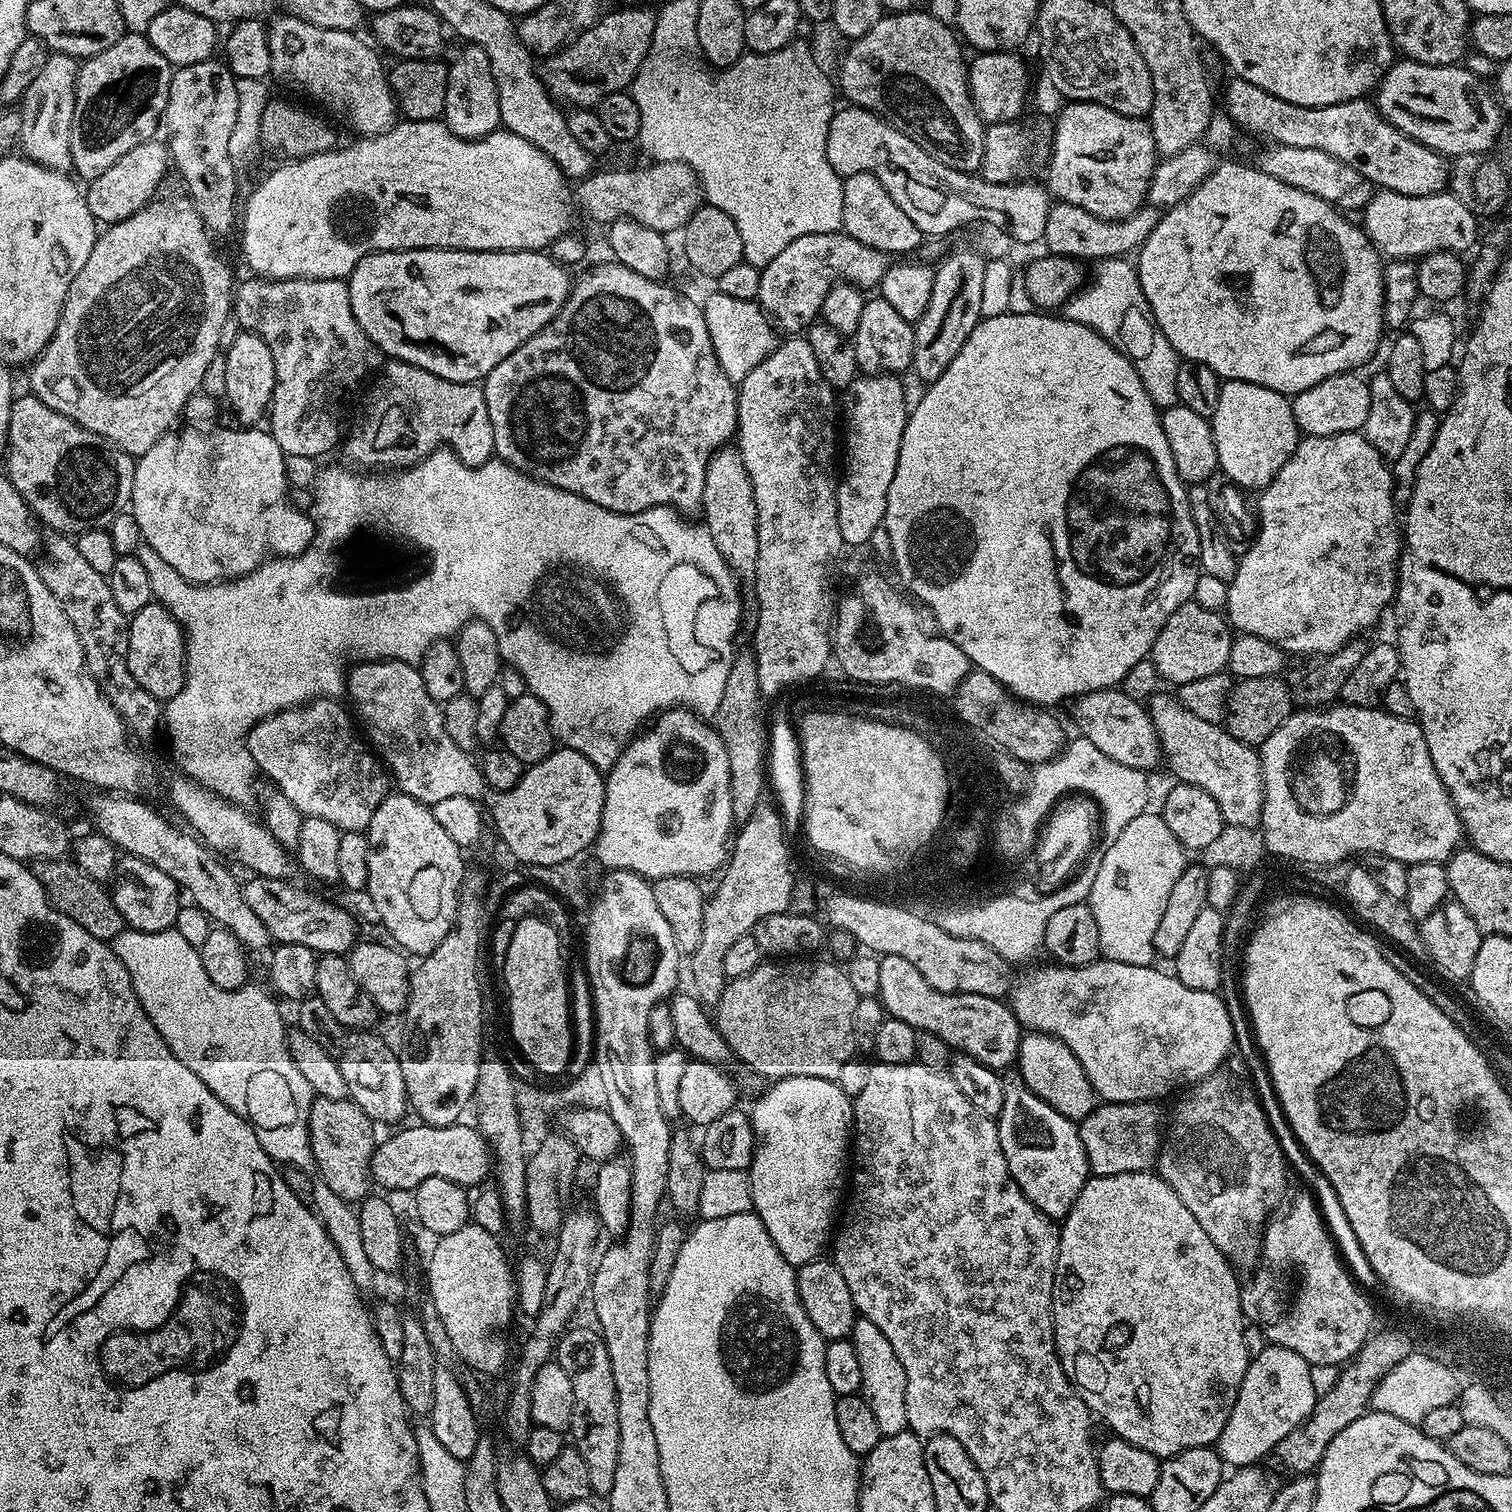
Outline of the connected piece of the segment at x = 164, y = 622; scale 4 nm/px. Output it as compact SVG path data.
M159 602L142 606L128 621L128 665L138 686L155 700L167 702L184 685L184 630Z

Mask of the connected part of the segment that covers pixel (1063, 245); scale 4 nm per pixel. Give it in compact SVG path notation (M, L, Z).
M1053 203L1048 209L1048 217L1046 218L1046 226L1042 229L1044 236L1044 244L1049 253L1054 256L1069 256L1072 260L1081 262L1099 262L1102 260L1110 260L1113 258L1124 258L1129 254L1135 253L1146 242L1146 238L1150 238L1150 234L1154 234L1154 226L1158 226L1162 212L1153 204L1145 203L1137 212L1130 214L1125 220L1103 220L1098 218L1098 214L1090 214L1090 210L1082 210L1082 206L1074 206L1073 204Z

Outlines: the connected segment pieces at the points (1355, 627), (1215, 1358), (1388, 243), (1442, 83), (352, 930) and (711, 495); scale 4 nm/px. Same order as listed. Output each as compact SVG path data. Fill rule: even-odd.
M1363 431L1347 432L1346 434L1330 434L1329 436L1304 436L1300 443L1297 444L1294 454L1286 462L1286 466L1282 466L1282 470L1278 470L1278 474L1271 480L1267 488L1259 493L1260 508L1258 504L1258 531L1255 533L1252 545L1248 548L1248 553L1245 556L1239 557L1236 573L1234 578L1227 585L1228 588L1228 612L1226 611L1227 619L1230 621L1233 629L1239 630L1241 633L1249 632L1258 638L1266 638L1270 642L1274 642L1280 648L1283 648L1285 653L1292 654L1297 652L1300 656L1316 656L1312 658L1323 658L1331 656L1333 652L1338 651L1342 646L1346 646L1351 640L1357 639L1367 628L1372 628L1380 620L1380 615L1384 612L1384 607L1393 603L1396 594L1396 582L1398 579L1398 561L1402 555L1402 524L1401 521L1396 521L1396 507L1398 501L1396 499L1396 482L1392 479L1392 470L1389 461L1385 460L1382 454L1378 454L1378 450L1374 450L1374 446L1370 446L1370 442L1364 436Z
M1152 1170L1131 1172L1130 1174L1110 1174L1109 1176L1089 1175L1088 1181L1082 1186L1082 1194L1078 1194L1074 1206L1059 1225L1059 1230L1060 1245L1058 1246L1056 1273L1054 1274L1054 1286L1052 1287L1052 1332L1056 1336L1056 1353L1060 1359L1062 1370L1066 1374L1066 1378L1071 1382L1072 1387L1079 1390L1082 1402L1086 1402L1089 1412L1092 1413L1093 1417L1100 1419L1101 1416L1104 1419L1104 1424L1112 1431L1109 1433L1113 1437L1130 1442L1158 1458L1176 1456L1179 1452L1185 1452L1191 1448L1206 1448L1215 1445L1226 1426L1226 1418L1230 1418L1230 1410L1234 1410L1234 1402L1238 1398L1238 1390L1242 1386L1242 1378L1246 1378L1246 1370L1248 1369L1248 1361L1250 1359L1248 1344L1244 1341L1246 1321L1244 1318L1244 1308L1240 1305L1242 1284L1241 1281L1236 1281L1237 1269L1225 1258L1222 1250L1218 1250L1218 1246L1214 1246L1214 1242L1210 1242L1210 1234L1206 1234L1206 1230L1202 1230L1202 1226L1198 1226L1198 1218L1194 1218L1194 1214L1190 1214L1190 1210L1186 1210L1186 1205L1182 1202L1182 1198L1178 1198L1178 1194L1174 1194L1174 1190L1170 1190L1168 1183Z
M1376 190L1362 209L1362 216L1362 227L1369 242L1388 260L1416 260L1431 252L1471 253L1478 244L1478 218L1448 190L1421 196Z
M1407 58L1395 61L1377 85L1374 102L1400 132L1455 158L1470 153L1487 153L1499 141L1503 109L1499 101L1465 65L1436 67ZM1401 60L1401 61L1400 61Z
M258 875L248 879L252 880L245 879L242 884L246 903L254 914L258 914L259 921L276 944L306 946L312 952L326 956L344 956L357 944L356 920L346 909L304 888L295 888L292 882Z
M739 447L719 448L710 458L706 468L706 486L702 490L702 523L714 538L718 554L741 585L755 585L758 566L758 510L754 506L754 486L750 486L750 474L746 474L746 462L742 460Z

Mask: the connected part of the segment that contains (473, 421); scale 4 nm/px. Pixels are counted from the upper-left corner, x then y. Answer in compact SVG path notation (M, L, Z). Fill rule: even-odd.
M390 360L384 370L377 375L377 382L372 390L368 404L364 410L362 422L354 432L345 439L343 448L353 465L360 468L366 466L390 466L403 470L420 463L437 448L449 447L464 465L477 468L484 465L495 455L494 428L491 425L487 409L484 389L479 383L456 383L431 374L410 363L401 360Z

